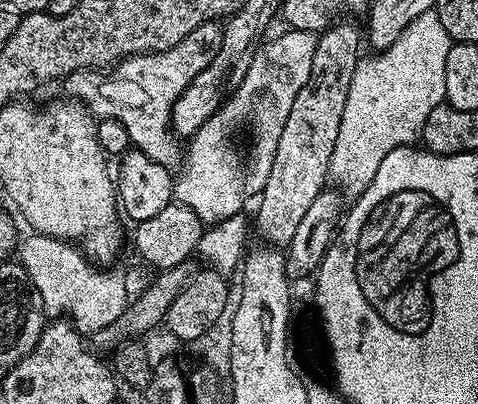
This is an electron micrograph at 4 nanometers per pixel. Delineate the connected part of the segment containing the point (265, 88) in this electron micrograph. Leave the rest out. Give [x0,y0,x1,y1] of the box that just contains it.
[174,29,317,224]

